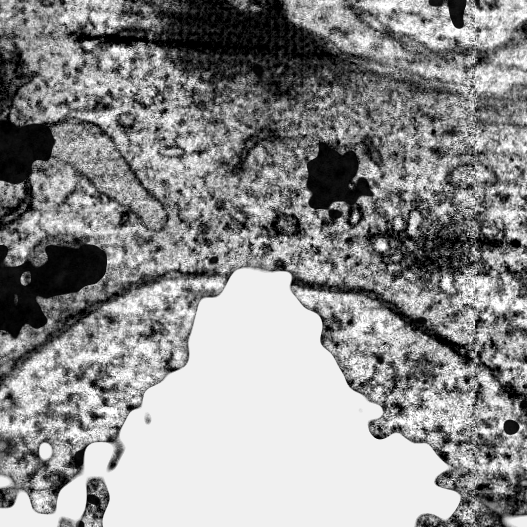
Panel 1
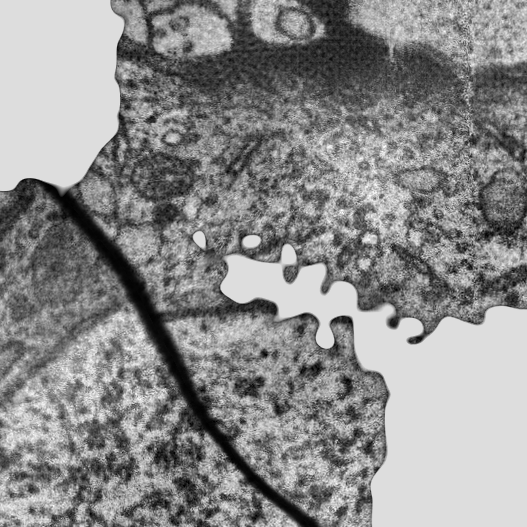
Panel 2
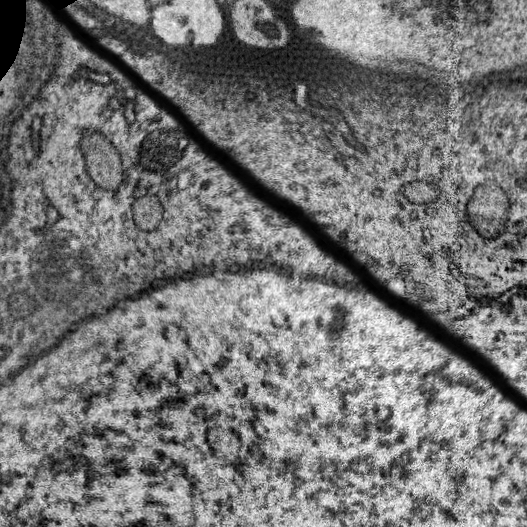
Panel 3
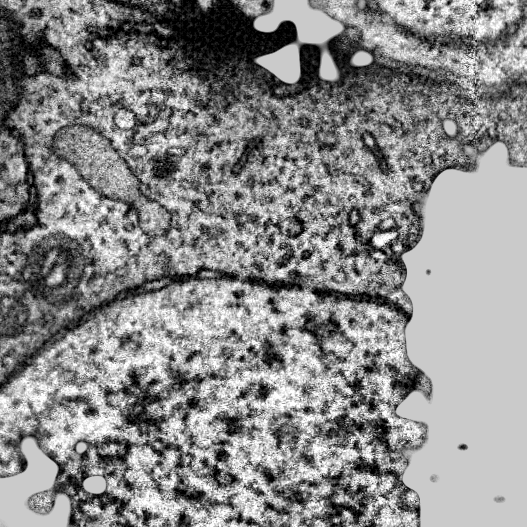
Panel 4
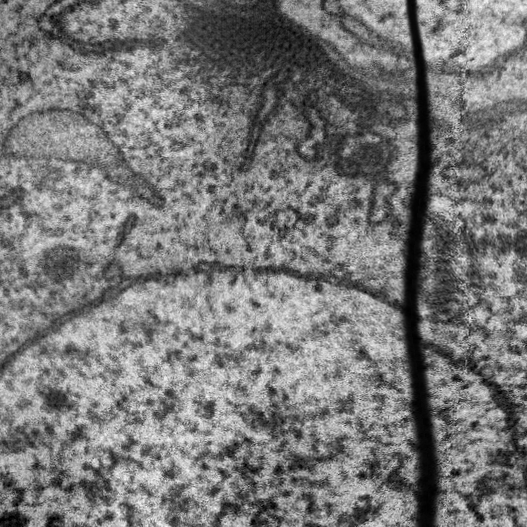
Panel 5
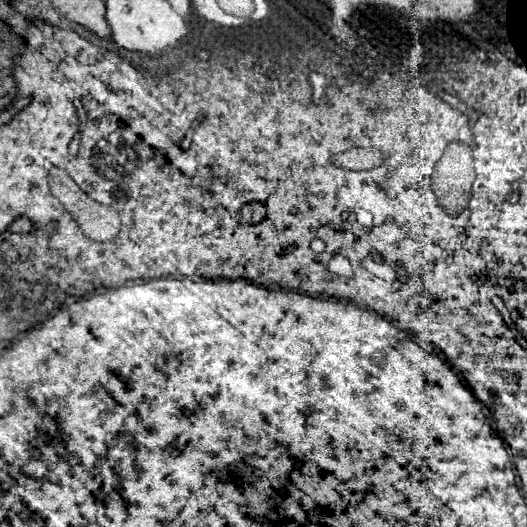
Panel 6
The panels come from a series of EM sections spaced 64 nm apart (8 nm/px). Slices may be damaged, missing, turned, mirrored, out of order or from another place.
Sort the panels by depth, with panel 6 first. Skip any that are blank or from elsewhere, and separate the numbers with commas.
6, 2, 3, 4, 1, 5

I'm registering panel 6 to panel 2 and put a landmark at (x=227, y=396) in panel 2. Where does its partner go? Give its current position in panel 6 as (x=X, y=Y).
(x=198, y=362)

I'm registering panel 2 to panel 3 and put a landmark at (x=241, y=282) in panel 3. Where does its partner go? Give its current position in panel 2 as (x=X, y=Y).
(x=215, y=318)

